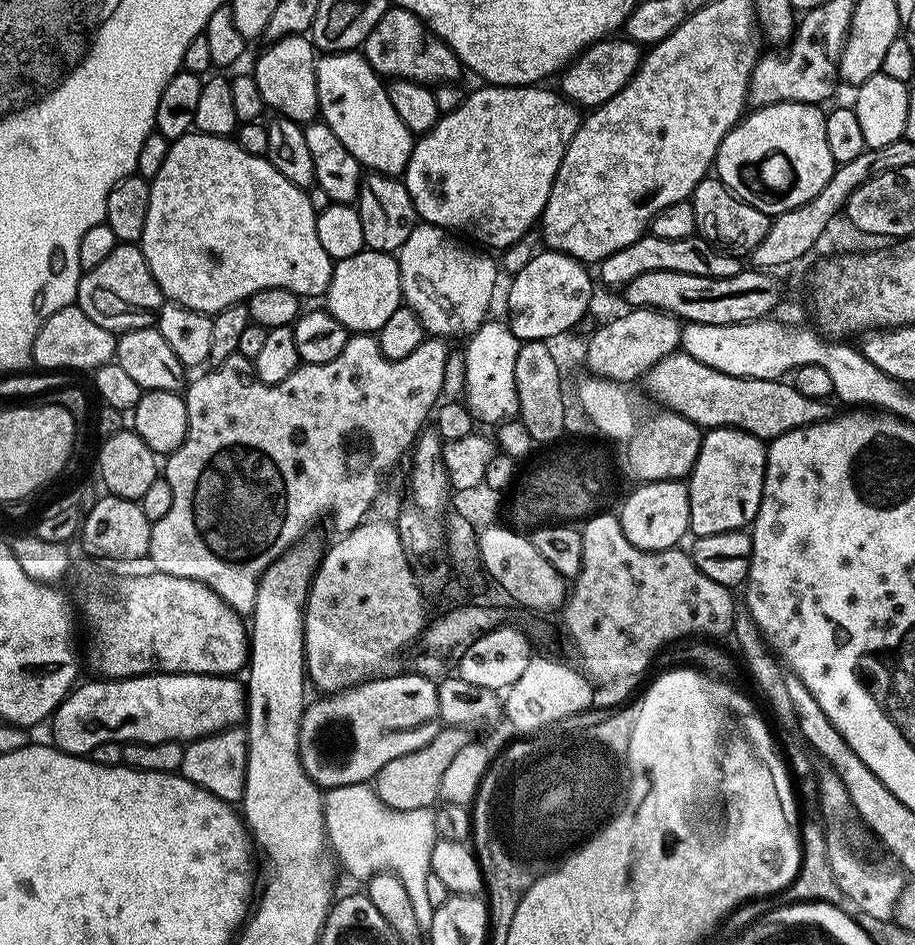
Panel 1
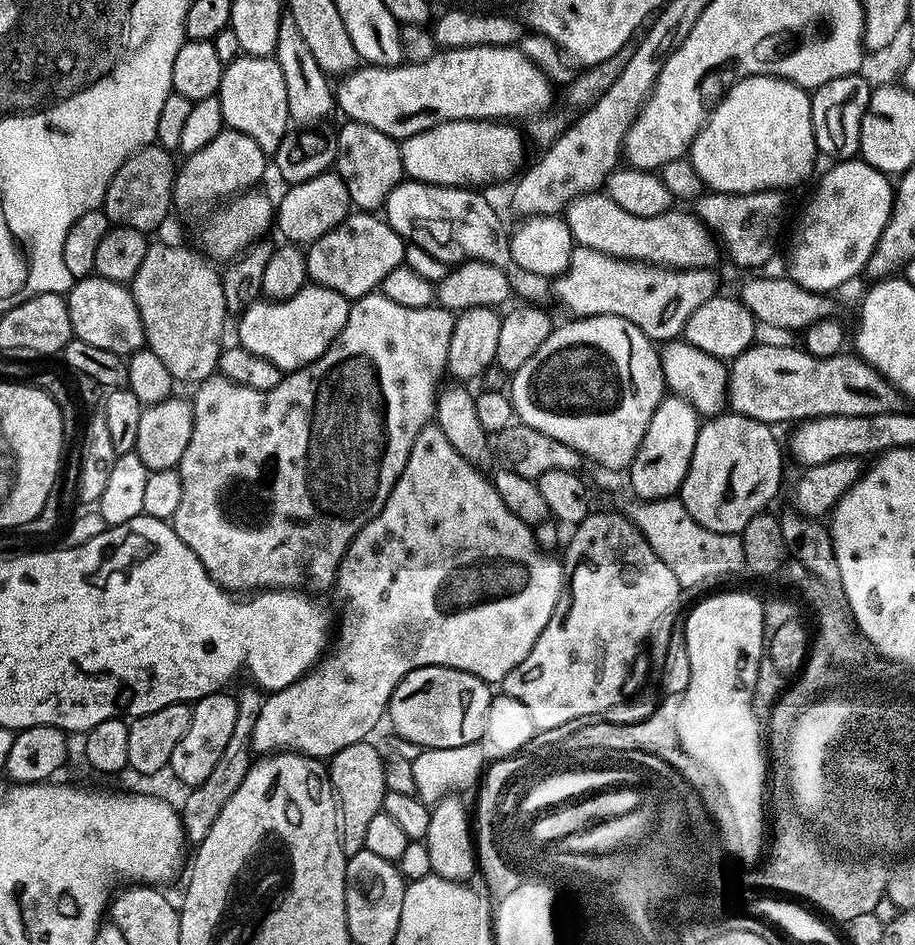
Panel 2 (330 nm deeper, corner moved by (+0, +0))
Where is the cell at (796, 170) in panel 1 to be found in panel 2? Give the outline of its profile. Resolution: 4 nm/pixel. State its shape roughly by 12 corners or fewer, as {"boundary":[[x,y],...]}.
{"boundary":[[779,76],[725,91],[690,149],[713,192],[816,168],[812,98]]}

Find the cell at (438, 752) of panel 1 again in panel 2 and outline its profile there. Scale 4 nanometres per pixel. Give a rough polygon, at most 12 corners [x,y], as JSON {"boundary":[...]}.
{"boundary":[[363,740],[327,761],[340,845],[358,854],[388,791],[385,757]]}

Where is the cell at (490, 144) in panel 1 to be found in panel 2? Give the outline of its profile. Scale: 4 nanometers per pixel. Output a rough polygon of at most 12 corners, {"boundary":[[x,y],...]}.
{"boundary":[[443,120],[399,141],[405,177],[475,190],[515,177],[508,122]]}

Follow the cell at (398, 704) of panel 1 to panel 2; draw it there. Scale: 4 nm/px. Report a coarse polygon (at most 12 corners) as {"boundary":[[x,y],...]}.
{"boundary":[[422,666],[394,690],[387,723],[417,749],[485,739],[493,689]]}

